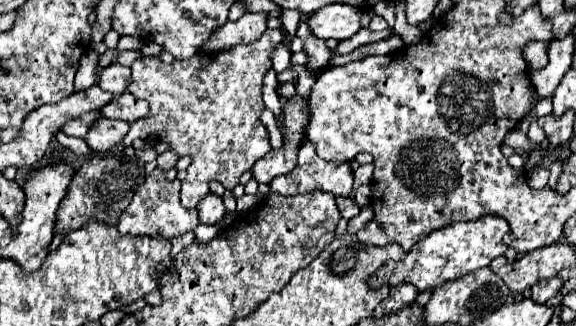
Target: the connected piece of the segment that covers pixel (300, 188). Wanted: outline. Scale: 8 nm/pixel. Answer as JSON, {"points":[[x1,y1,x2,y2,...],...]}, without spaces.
{"points":[[304,140,300,146,300,154,298,154,298,164,290,174,284,176,276,176,270,182,270,190,278,192,282,196,296,196,296,194,304,194,304,192,312,192,312,190,322,190,322,192,330,192,334,196,350,196,352,192,352,182,354,182,354,172,350,168,348,162,340,164,340,162,326,162,322,160,314,146]]}

